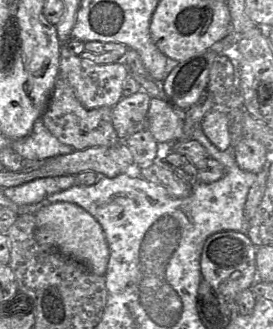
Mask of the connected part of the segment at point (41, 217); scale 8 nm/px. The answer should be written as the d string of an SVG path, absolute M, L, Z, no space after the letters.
M63 201L45 204L34 215L34 237L39 244L54 248L96 275L105 275L109 262L109 247L101 225L90 213L75 203Z

